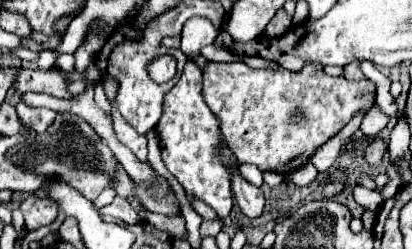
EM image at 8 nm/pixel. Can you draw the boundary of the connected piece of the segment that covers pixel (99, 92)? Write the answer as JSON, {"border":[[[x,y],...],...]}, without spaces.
{"border":[[[96,83],[95,84],[95,93],[94,93],[94,100],[96,101],[97,105],[100,105],[100,107],[108,114],[111,113],[111,104],[108,100],[108,98],[106,98],[105,92],[104,92],[104,88],[102,83]]]}

